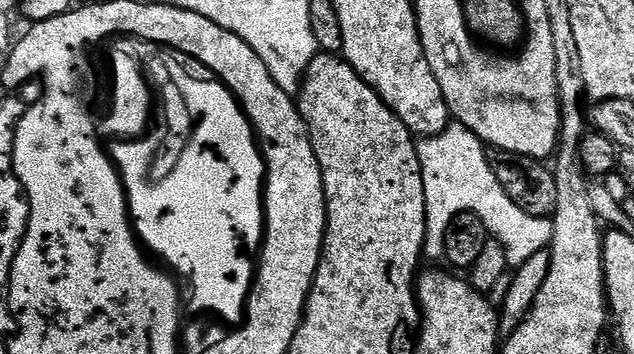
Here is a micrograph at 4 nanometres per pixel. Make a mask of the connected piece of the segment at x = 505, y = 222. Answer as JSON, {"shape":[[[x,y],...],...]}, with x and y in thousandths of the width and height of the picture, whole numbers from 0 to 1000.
{"shape":[[[718,345],[708,347],[703,367],[697,367],[688,384],[667,387],[658,404],[656,432],[666,469],[666,514],[672,537],[672,672],[669,675],[669,723],[674,732],[694,734],[700,720],[700,675],[710,627],[724,599],[746,599],[754,616],[763,621],[763,636],[774,675],[787,681],[795,698],[795,720],[800,743],[817,751],[830,740],[841,718],[860,709],[871,684],[871,624],[863,610],[838,610],[823,593],[798,548],[792,514],[779,492],[779,480],[770,455],[767,410],[752,390],[735,356]]]}

